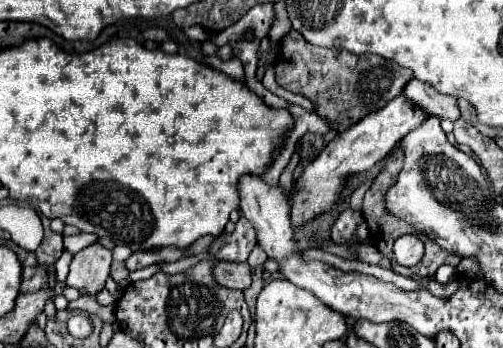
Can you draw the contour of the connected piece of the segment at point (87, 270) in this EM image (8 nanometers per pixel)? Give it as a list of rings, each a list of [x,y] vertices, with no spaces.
[[[93,243],[73,255],[71,271],[65,283],[79,291],[87,291],[87,295],[95,297],[105,287],[109,267],[111,267],[111,249],[101,243]]]

